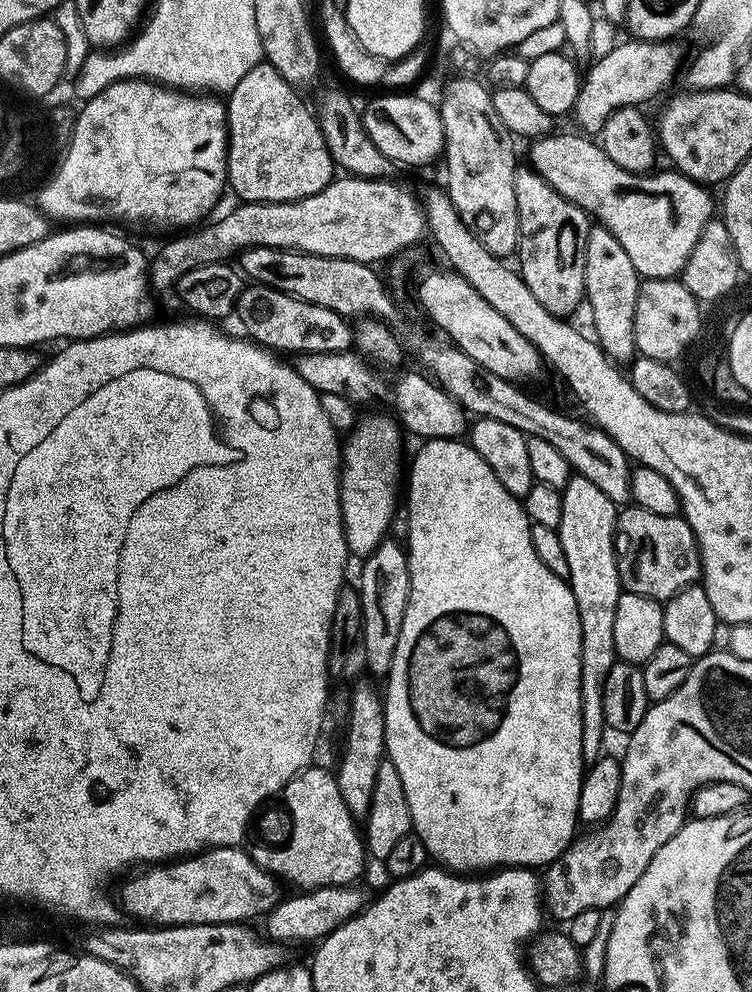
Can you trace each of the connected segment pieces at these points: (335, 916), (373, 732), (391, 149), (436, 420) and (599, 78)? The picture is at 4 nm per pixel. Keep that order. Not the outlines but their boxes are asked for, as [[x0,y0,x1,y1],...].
[[262,884,366,946],[334,679,386,818],[362,96,444,168],[295,351,470,440],[574,38,685,134]]

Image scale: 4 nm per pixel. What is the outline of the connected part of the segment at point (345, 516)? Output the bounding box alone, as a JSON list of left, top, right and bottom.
[340,416,405,558]

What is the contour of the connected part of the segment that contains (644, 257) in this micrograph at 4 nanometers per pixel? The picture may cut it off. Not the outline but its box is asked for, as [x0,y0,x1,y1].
[527,132,714,278]

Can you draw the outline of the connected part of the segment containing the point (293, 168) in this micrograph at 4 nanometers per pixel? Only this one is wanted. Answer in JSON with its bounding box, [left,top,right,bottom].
[227,61,334,202]

